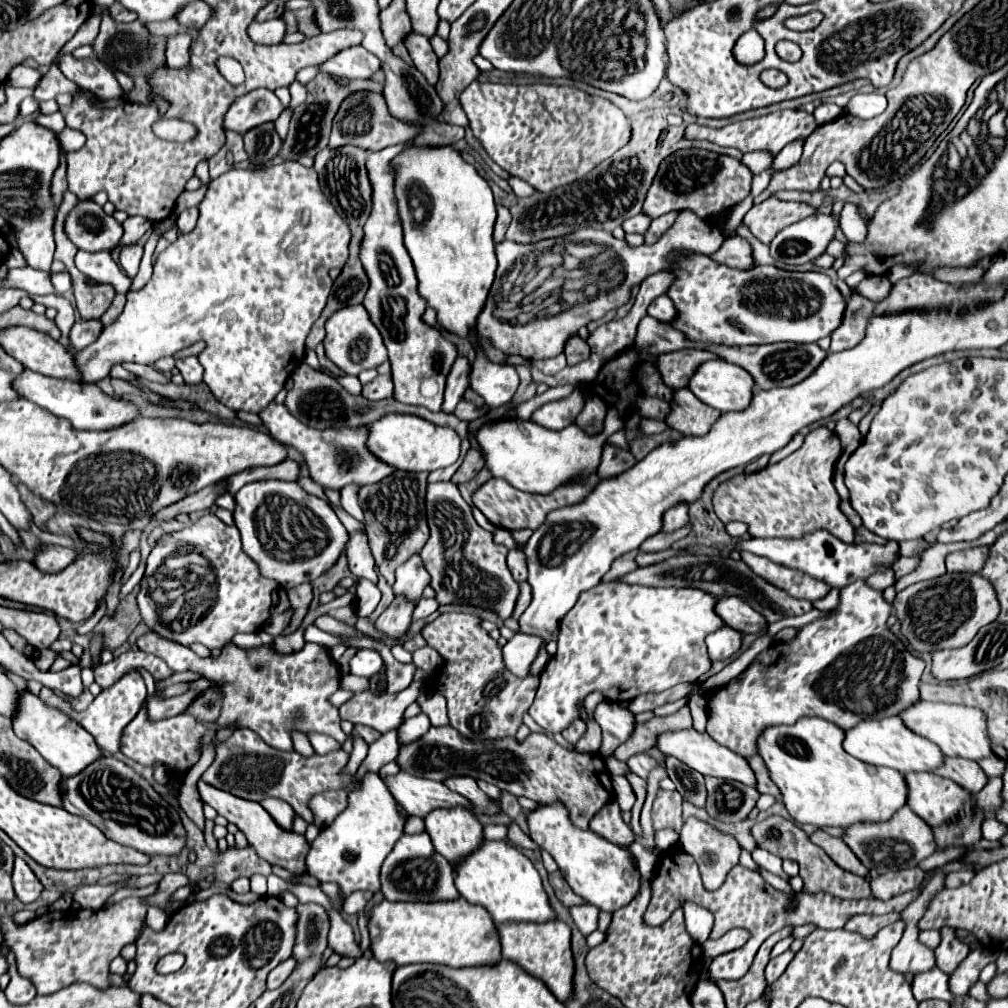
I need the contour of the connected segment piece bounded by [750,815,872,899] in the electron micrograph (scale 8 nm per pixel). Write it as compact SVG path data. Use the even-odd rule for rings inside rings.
M772 815L766 821L756 823L750 833L756 839L760 849L766 849L766 851L770 851L770 853L774 853L774 855L778 855L782 859L792 859L792 861L796 861L800 865L800 877L804 879L804 889L802 889L804 893L830 893L830 895L836 895L840 899L866 899L866 897L872 897L870 883L868 883L866 877L858 877L858 875L852 875L852 873L840 869L792 821L788 821L784 817L778 817L778 815Z

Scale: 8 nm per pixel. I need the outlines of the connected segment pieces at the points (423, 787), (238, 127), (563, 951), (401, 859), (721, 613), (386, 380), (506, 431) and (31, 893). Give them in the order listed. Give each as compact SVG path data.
M398 773L384 777L384 783L390 795L398 801L398 805L412 817L424 817L432 809L440 807L464 805L468 809L468 803L464 803L464 799L460 799L460 795L456 795L454 791L448 791L448 787L440 781Z
M256 89L250 91L250 95L242 95L232 103L226 113L224 127L238 133L246 133L258 125L274 123L282 111L284 105L272 91Z
M552 919L546 923L504 923L496 925L500 935L502 957L514 961L524 967L530 975L542 979L546 987L554 993L558 1001L564 1001L572 995L572 971L574 959L570 951L570 927L560 919Z
M426 831L402 835L382 865L382 895L388 901L452 901L460 893L454 887L452 865L434 849Z
M724 595L716 599L716 615L732 629L740 633L760 633L766 625L766 619L748 607L740 597L736 595Z
M378 375L374 381L370 381L362 387L362 395L372 401L388 399L388 397L392 397L392 393L394 393L394 383L392 383L392 377L388 377L388 375Z
M608 408L604 421L604 431L598 433L596 437L588 437L578 425L568 425L560 431L550 431L542 425L536 425L534 421L522 421L522 419L498 419L498 421L488 421L476 431L476 441L480 447L480 453L486 461L486 469L494 477L506 479L510 485L514 485L520 491L528 493L548 493L552 487L560 487L564 481L576 477L576 475L590 475L598 469L600 461L600 451L606 441L606 437L622 429L625 424L625 415L620 415L618 409Z
M16 857L16 861L14 861L12 883L14 883L16 897L18 897L22 903L32 903L32 901L36 901L38 895L42 893L42 883L36 879L36 875L34 875L32 869L26 865L26 861L20 859L20 857Z

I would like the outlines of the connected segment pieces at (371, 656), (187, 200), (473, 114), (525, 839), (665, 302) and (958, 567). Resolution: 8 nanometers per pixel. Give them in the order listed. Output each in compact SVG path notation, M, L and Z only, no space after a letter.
M358 651L352 659L350 659L350 673L358 675L358 677L366 677L370 679L372 675L376 675L376 671L380 671L382 667L382 657L376 651Z
M200 187L198 191L192 191L192 193L184 191L184 193L178 197L178 201L176 201L176 213L184 211L184 209L188 209L188 207L198 207L200 201L204 199L204 193L206 193L206 187Z
M472 81L462 93L462 109L488 157L540 193L582 179L622 149L632 135L630 124L618 107L574 87Z
M514 823L514 825L510 825L508 827L508 839L514 843L514 845L518 845L518 847L524 847L524 849L540 849L536 843L532 843L532 839Z
M660 295L658 299L652 301L652 305L648 307L648 315L654 319L660 319L662 323L672 323L676 319L676 307L674 303L668 299L668 295Z
M988 547L950 553L946 557L946 569L950 573L978 573L980 567L984 567L984 559L988 559Z

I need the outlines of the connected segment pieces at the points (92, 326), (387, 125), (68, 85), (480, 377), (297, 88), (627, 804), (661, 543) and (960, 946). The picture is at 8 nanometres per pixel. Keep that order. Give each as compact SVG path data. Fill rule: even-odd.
M80 321L80 323L74 323L74 327L70 331L70 347L72 349L88 347L88 343L92 343L96 339L96 335L100 333L100 327L102 327L100 321Z
M354 93L352 97L348 97L340 111L336 113L334 119L334 127L332 127L332 135L330 135L330 149L340 149L344 145L354 145L366 151L380 151L384 147L396 145L396 143L406 143L412 141L414 135L418 135L416 131L420 131L420 127L416 125L406 125L400 123L398 119L390 119L392 115L386 111L386 101L380 93Z
M54 63L50 71L42 77L38 87L34 89L34 97L38 101L48 101L48 99L54 99L58 93L74 93L74 89L78 87L70 79L64 79L64 75L60 75L60 69Z
M480 355L474 361L474 369L470 373L470 387L490 405L500 407L508 403L516 389L518 389L520 377L514 367L498 365L488 359L480 359Z
M292 83L288 89L290 89L290 95L292 95L292 101L288 103L288 107L290 109L296 109L306 99L306 87L304 85L298 85L298 83Z
M612 777L612 783L616 783L616 801L618 801L620 809L630 811L636 801L636 795L634 795L628 779L626 777Z
M688 523L688 525L684 525L682 529L678 529L678 531L674 531L674 533L656 533L656 535L652 535L652 539L646 539L642 545L640 545L640 549L642 551L664 551L664 549L668 549L672 543L676 543L676 541L680 541L680 539L684 539L686 535L690 535L690 531L692 531L692 523Z
M942 927L940 933L944 935L944 943L940 943L940 947L936 949L936 965L946 973L952 975L956 971L956 967L964 961L964 957L970 953L970 947L966 943L962 943L952 929Z

